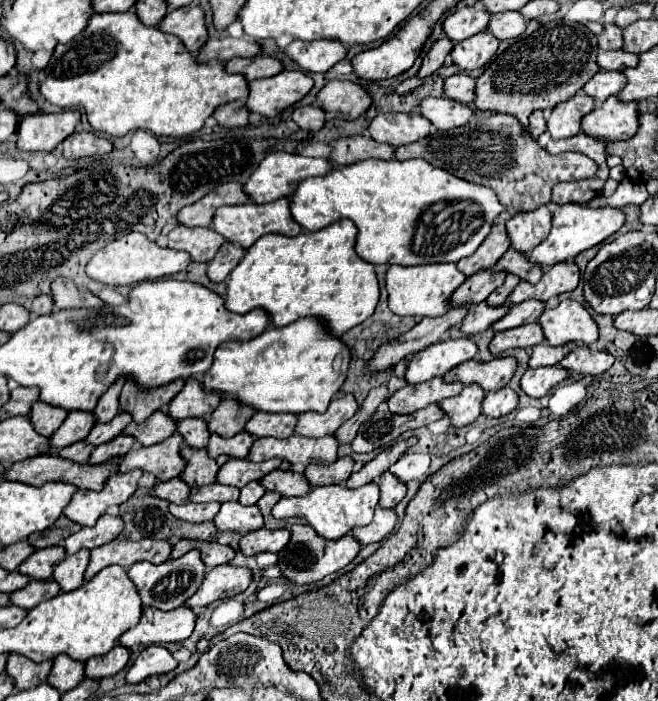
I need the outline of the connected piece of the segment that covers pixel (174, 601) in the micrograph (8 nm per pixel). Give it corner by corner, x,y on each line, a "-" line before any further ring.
191,550
185,556
177,558
177,560
167,560
159,566
153,566
149,562
137,562
127,570
129,578
133,580
143,606
151,606
151,608
159,608
159,610
173,610
185,604
185,600
191,598
191,594
199,588
199,584
203,582
203,574
205,574
205,566
199,558
199,552

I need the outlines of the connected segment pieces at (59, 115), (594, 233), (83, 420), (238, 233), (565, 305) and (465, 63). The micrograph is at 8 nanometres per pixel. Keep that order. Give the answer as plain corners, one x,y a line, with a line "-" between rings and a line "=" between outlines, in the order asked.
61,110
55,114
33,114
23,116
17,128
19,150
55,150
69,134
75,132
81,112
=
549,204
549,208
553,212
551,232
537,248
527,252
529,262
537,264
543,270
559,264
559,262
569,262
583,250
605,242
625,222
625,214
619,208
583,208
579,204
=
69,412
65,422
49,438
49,452
55,454
69,444
85,440
93,426
95,426
95,420
91,412
=
281,198
269,204
241,204
241,206
221,206
211,222
211,228
217,230
227,242
237,244
241,248
249,248
265,234
283,234
283,236
297,236
301,232
301,226
291,218
289,212
289,200
=
563,300
557,308
545,310
537,322
551,346
563,346
567,342
583,342
591,346
599,336
589,310
573,300
=
485,30
463,42
457,42
451,56
461,70
475,70
491,60
491,56
497,52
497,46
499,40

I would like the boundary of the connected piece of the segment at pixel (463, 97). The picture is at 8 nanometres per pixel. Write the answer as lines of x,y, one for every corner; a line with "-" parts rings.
455,74
443,80
443,92
447,98
453,98
455,102
469,104
475,98
475,80
467,74

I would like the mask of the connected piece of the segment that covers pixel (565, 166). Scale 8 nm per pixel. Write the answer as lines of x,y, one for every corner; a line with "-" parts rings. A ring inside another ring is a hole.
491,114
483,120
471,120
469,124
447,132
433,130
417,142
395,148
395,158
423,158
467,182
493,188
503,206
521,210
535,210
549,204
555,184
591,178
597,172
597,164
579,152
551,156
529,136
529,132
521,132
521,124
513,116
505,114

